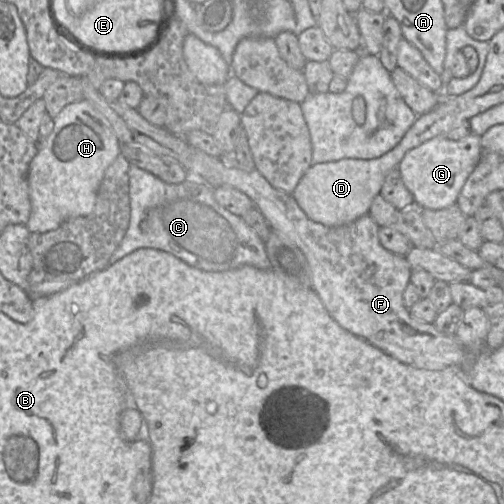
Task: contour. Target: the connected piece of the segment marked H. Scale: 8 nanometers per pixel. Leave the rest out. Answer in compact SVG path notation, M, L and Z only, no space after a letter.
M83 99L64 107L54 118L52 132L38 145L29 168L31 214L25 224L30 232L57 229L71 218L93 212L97 192L107 168L121 154L118 140L106 117Z

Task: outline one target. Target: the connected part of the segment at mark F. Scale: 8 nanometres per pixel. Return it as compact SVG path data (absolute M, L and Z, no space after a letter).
M190 146L191 148L191 159L188 160L187 169L193 173L200 174L206 181L212 186L230 186L234 189L237 189L244 194L246 194L256 205L259 211L263 214L270 226L286 236L290 241L292 241L304 254L306 263L307 263L307 275L309 275L308 285L316 292L321 302L323 303L325 309L328 311L330 316L346 331L366 340L370 344L379 348L389 356L400 361L403 364L425 370L442 370L449 366L462 366L465 365L467 361L468 351L467 349L455 338L455 336L447 336L440 333L432 323L424 323L410 315L409 309L404 305L403 294L406 290L412 273L412 267L409 262L406 260L405 256L400 256L386 250L380 243L378 232L380 226L369 216L365 215L359 219L351 222L349 224L340 225L340 226L326 226L318 222L311 220L305 212L300 208L295 198L291 193L286 193L284 191L276 189L272 186L267 179L255 168L252 170L243 170L234 166L226 165L220 157L211 156L195 147Z

